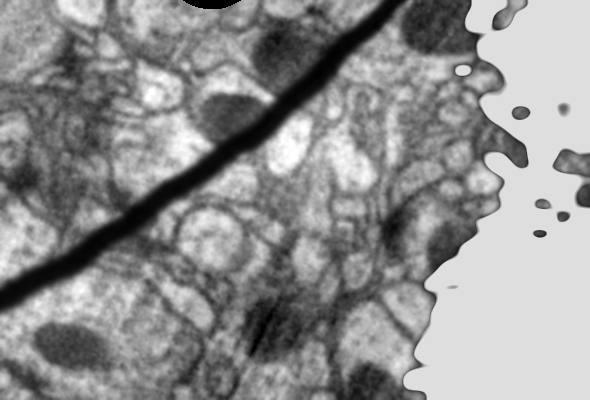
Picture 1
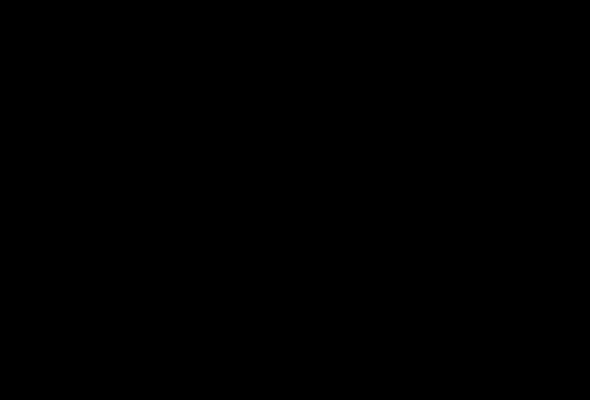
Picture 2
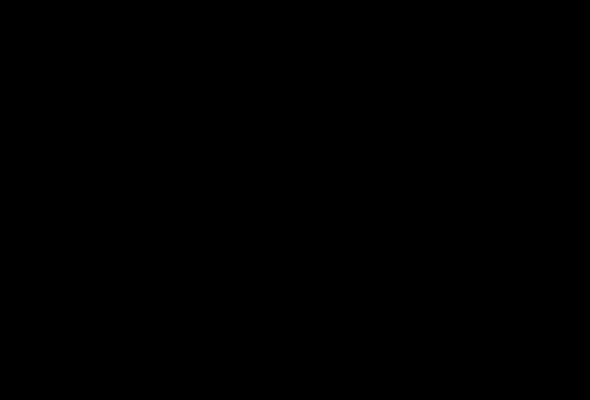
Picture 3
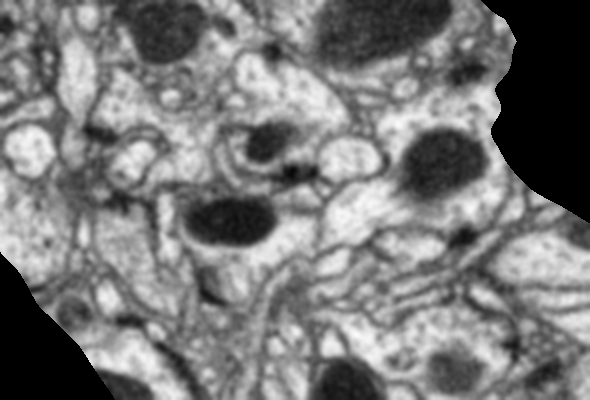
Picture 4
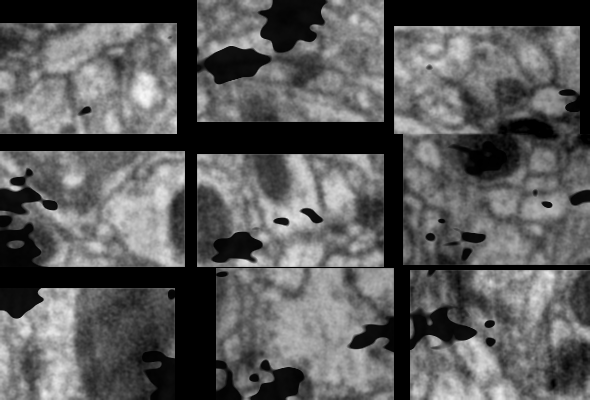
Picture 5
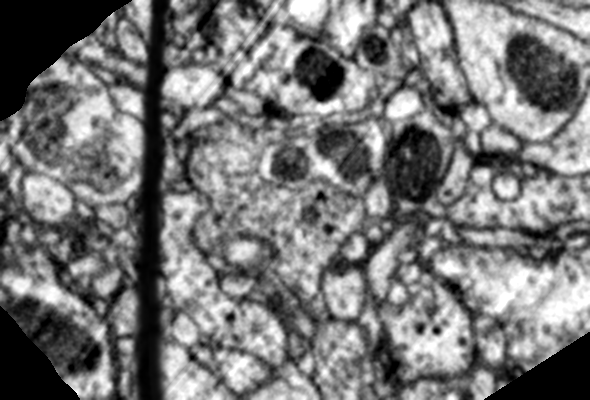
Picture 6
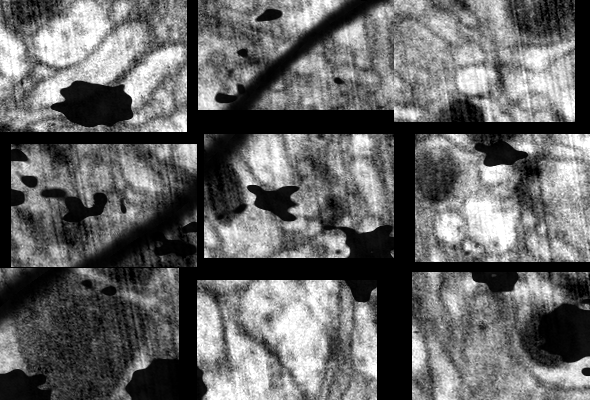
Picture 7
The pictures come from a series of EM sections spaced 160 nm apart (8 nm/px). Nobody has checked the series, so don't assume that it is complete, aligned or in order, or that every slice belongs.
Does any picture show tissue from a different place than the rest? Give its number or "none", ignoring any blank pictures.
6

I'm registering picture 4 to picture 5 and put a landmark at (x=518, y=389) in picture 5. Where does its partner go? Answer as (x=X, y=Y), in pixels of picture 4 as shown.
(x=575, y=325)

